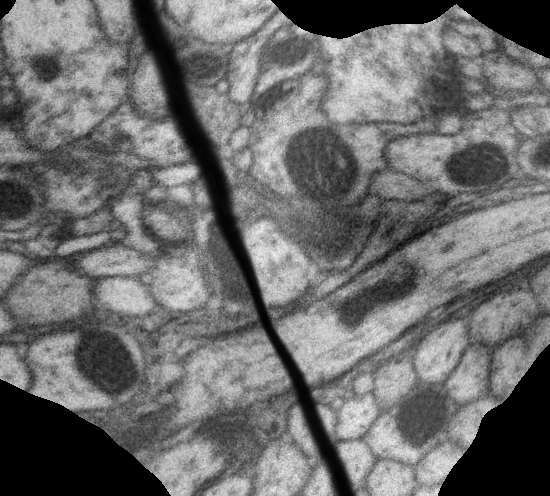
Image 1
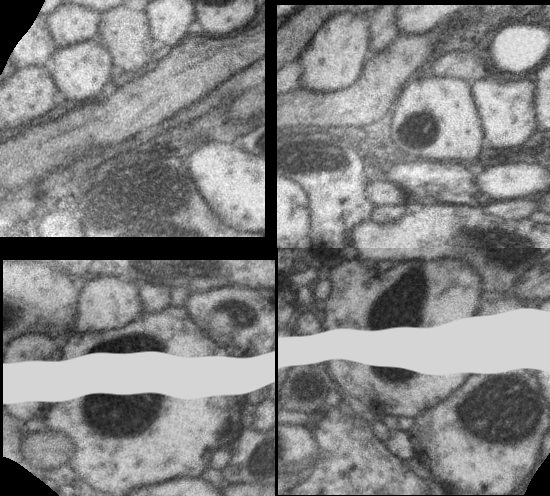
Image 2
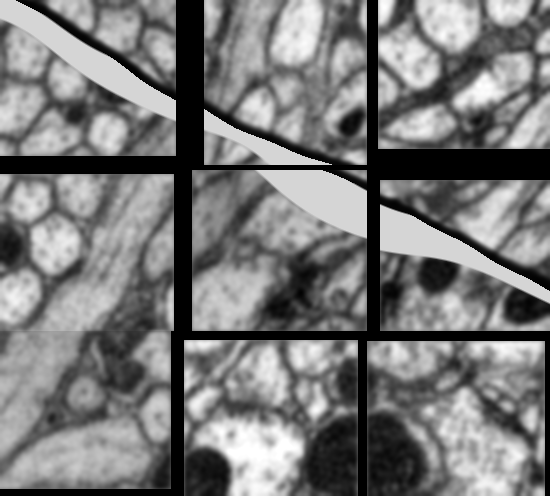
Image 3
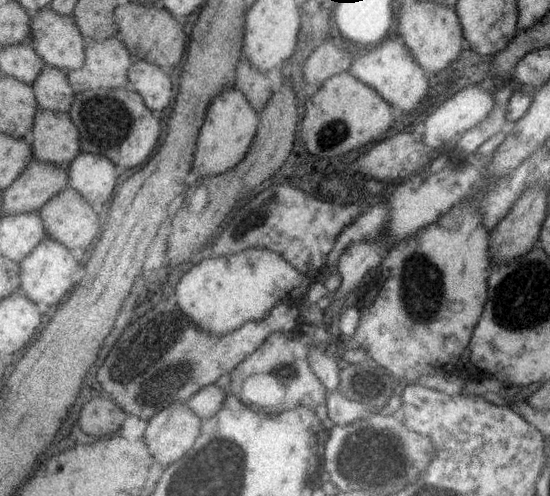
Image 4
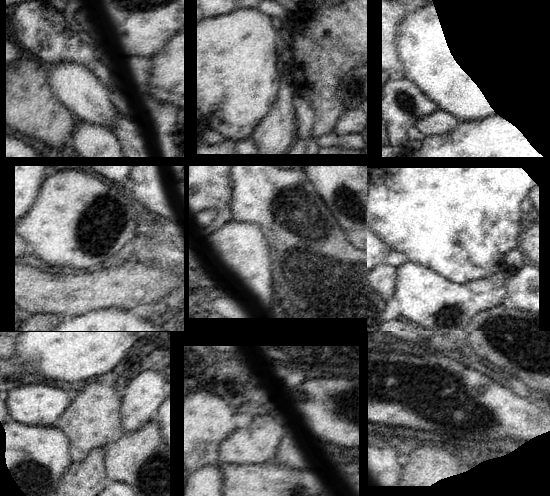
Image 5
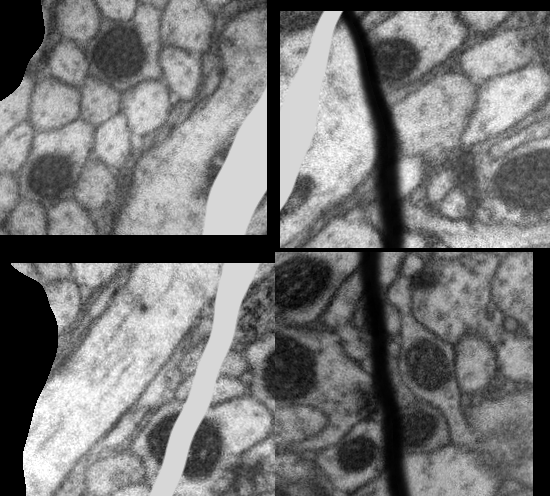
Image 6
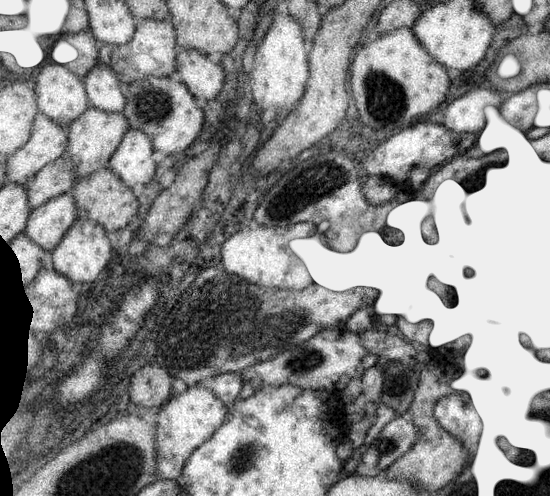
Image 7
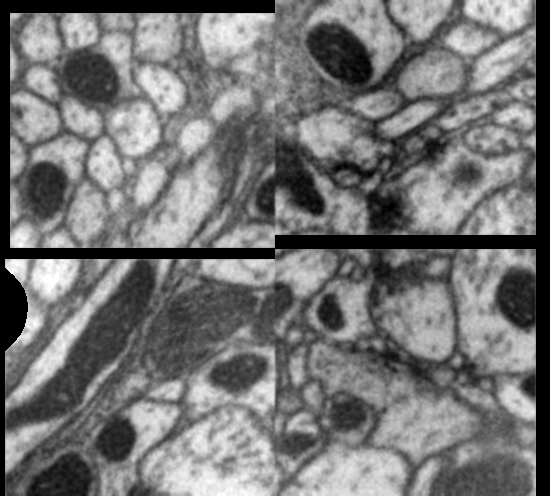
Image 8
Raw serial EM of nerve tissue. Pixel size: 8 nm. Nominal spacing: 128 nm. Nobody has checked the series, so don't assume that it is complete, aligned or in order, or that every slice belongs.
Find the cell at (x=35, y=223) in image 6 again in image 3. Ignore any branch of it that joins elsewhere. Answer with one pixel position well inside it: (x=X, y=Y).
(x=30, y=200)

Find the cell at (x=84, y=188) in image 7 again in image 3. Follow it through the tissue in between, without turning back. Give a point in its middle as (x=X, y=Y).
(x=79, y=194)

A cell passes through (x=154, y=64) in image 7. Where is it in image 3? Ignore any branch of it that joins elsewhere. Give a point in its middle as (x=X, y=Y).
(x=119, y=31)

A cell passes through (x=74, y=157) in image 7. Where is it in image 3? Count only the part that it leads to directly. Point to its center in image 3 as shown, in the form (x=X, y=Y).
(x=69, y=77)

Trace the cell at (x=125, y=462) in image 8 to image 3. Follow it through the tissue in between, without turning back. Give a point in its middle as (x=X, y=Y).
(x=166, y=413)

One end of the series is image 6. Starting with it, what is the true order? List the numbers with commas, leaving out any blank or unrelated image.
6, 1, 8, 5, 7, 2, 4, 3

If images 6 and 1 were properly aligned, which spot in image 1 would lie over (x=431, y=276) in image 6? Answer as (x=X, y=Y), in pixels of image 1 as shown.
(x=166, y=152)

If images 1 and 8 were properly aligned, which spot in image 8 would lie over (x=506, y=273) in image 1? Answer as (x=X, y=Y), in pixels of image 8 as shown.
(x=26, y=361)

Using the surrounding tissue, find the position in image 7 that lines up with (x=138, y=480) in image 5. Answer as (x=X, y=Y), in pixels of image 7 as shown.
(x=124, y=52)

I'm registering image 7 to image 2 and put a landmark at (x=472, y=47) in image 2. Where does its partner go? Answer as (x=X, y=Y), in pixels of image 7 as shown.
(x=386, y=8)

